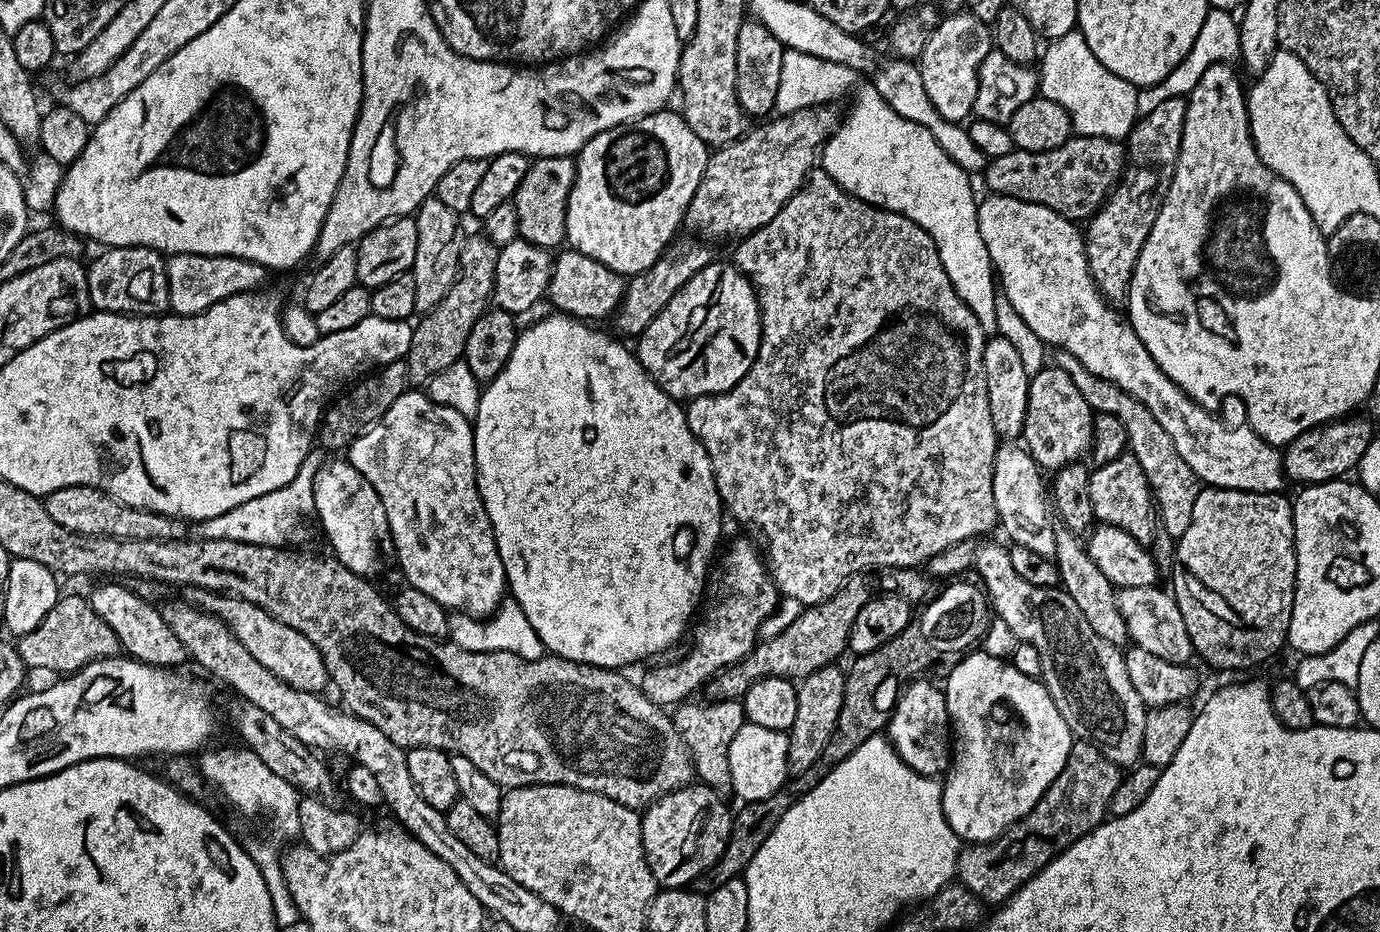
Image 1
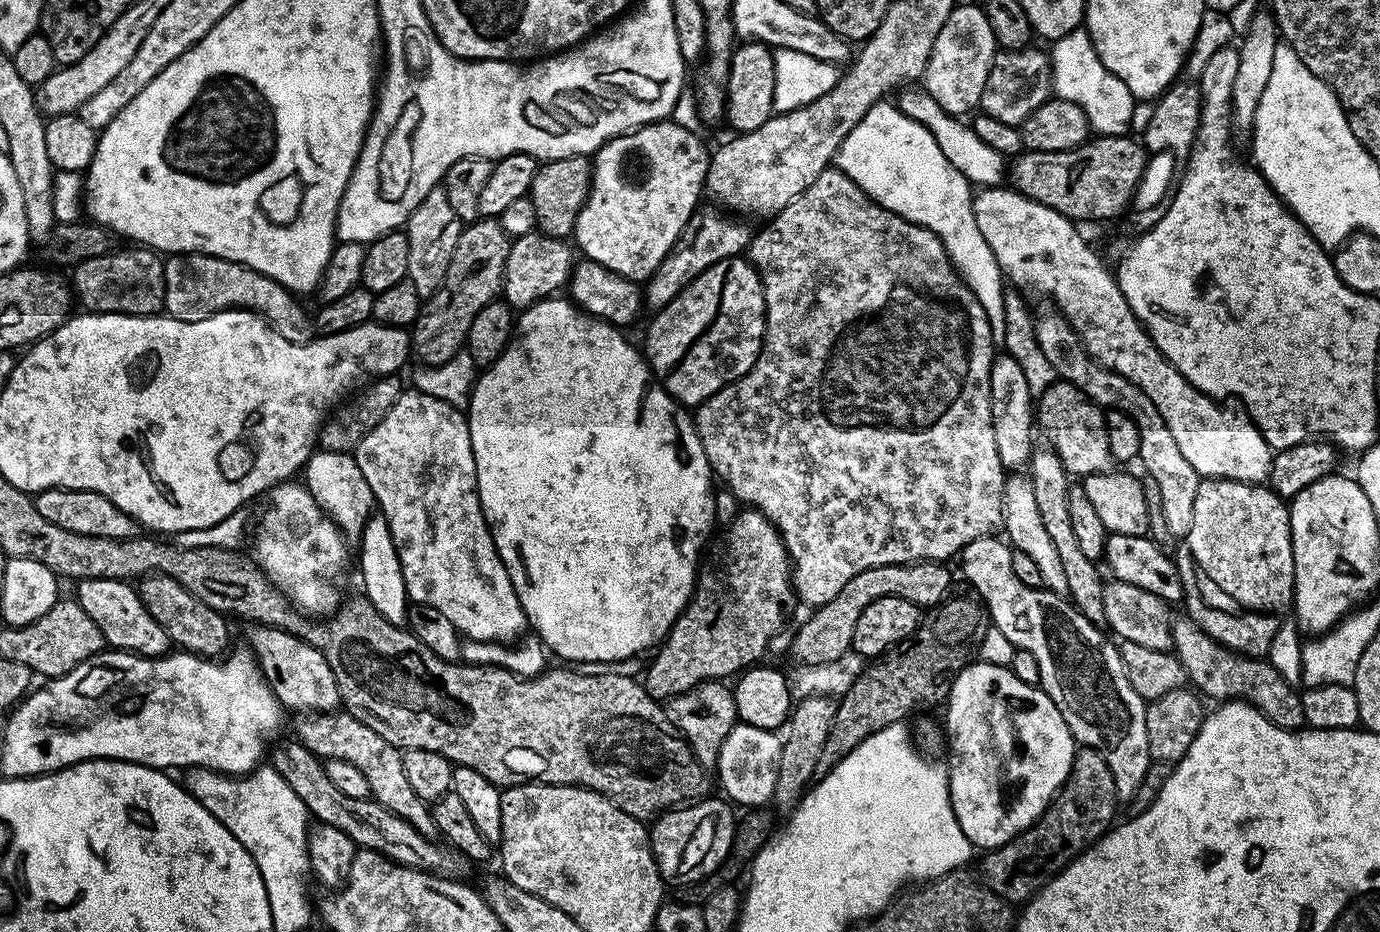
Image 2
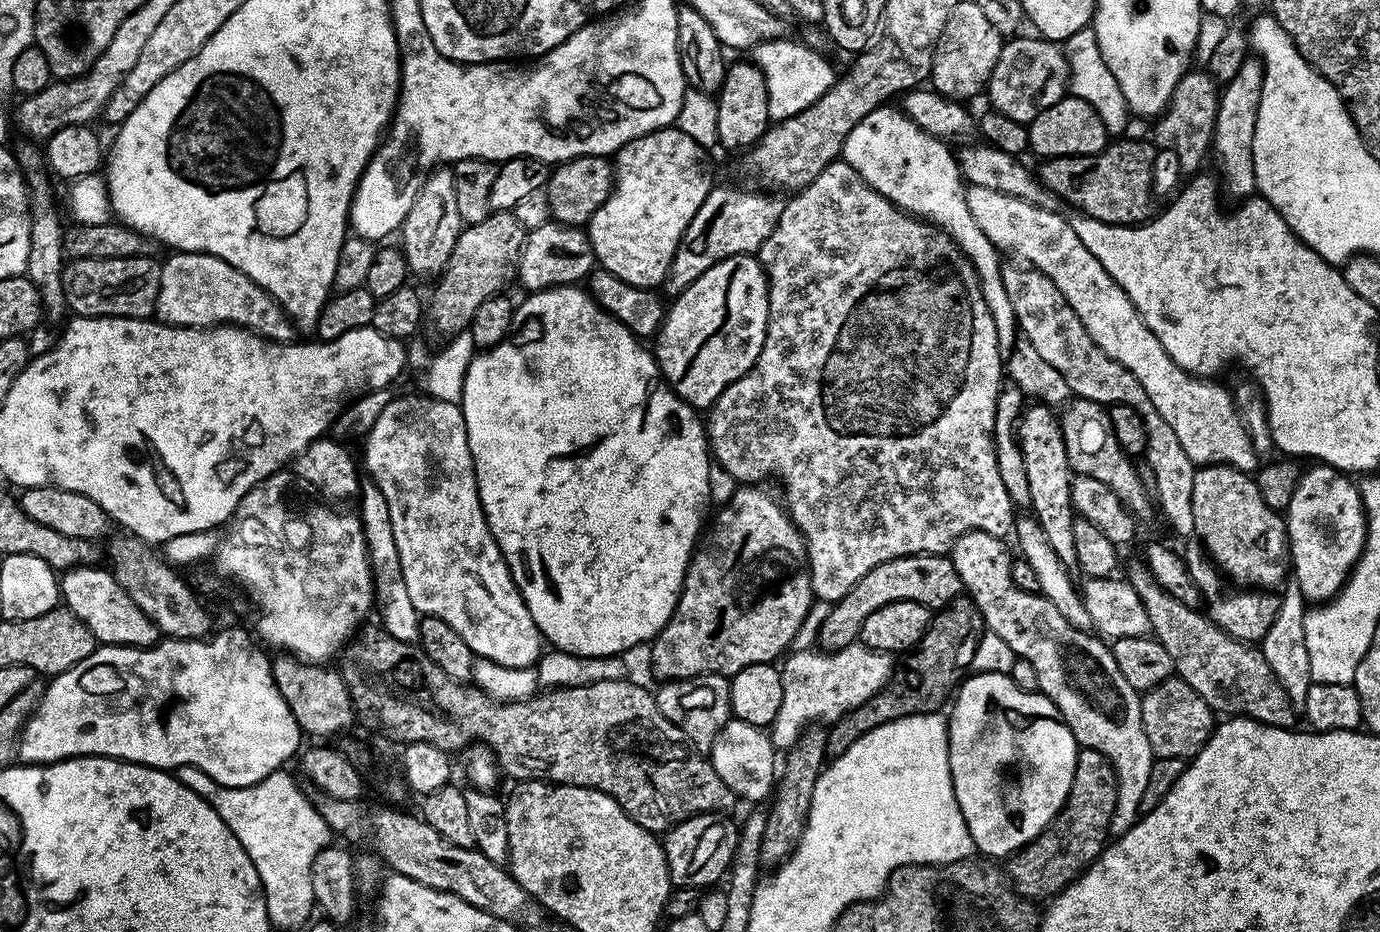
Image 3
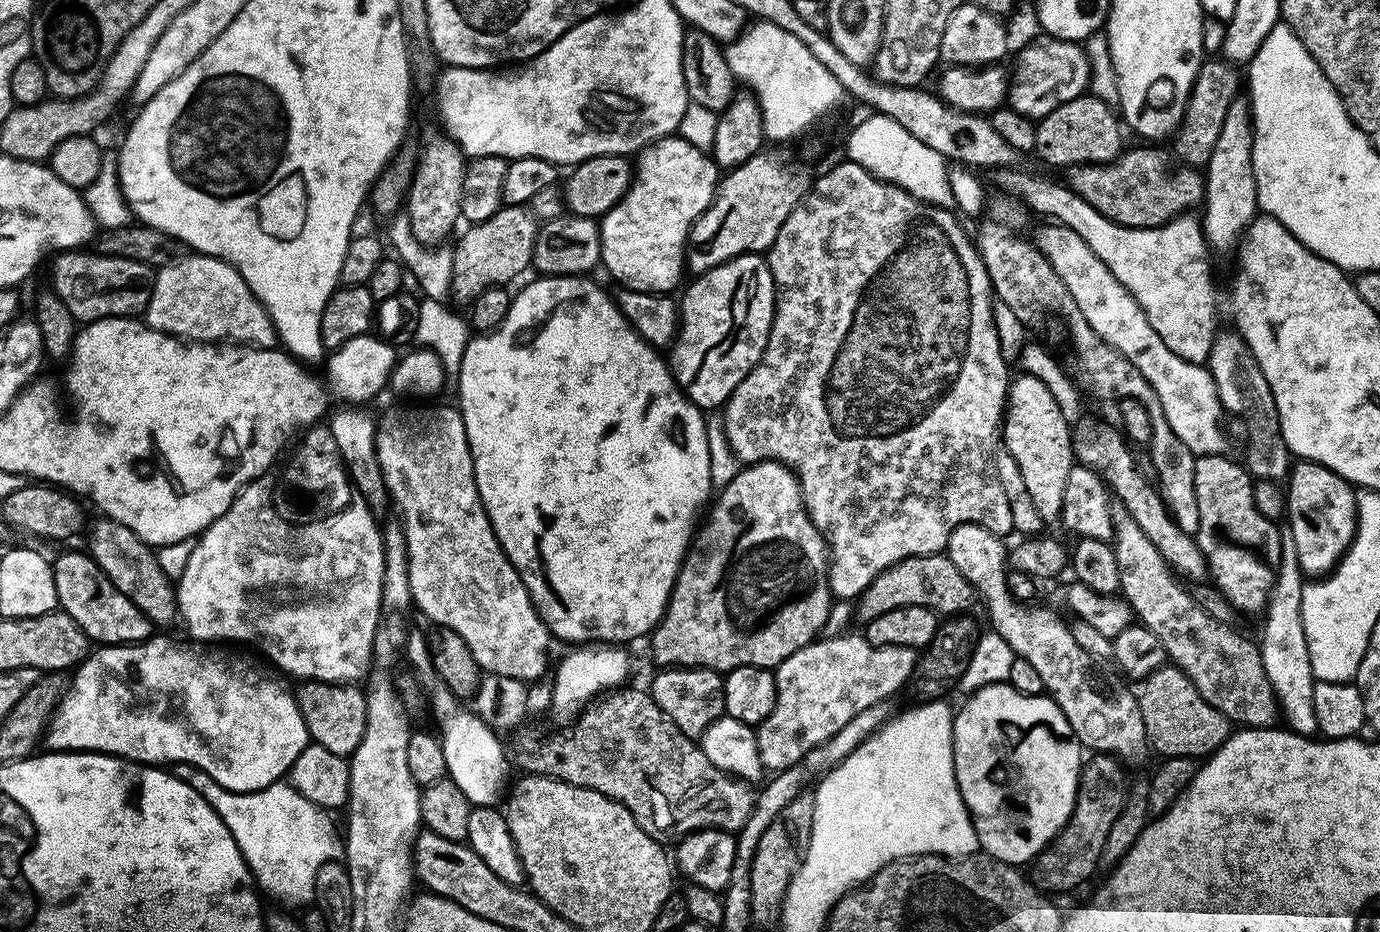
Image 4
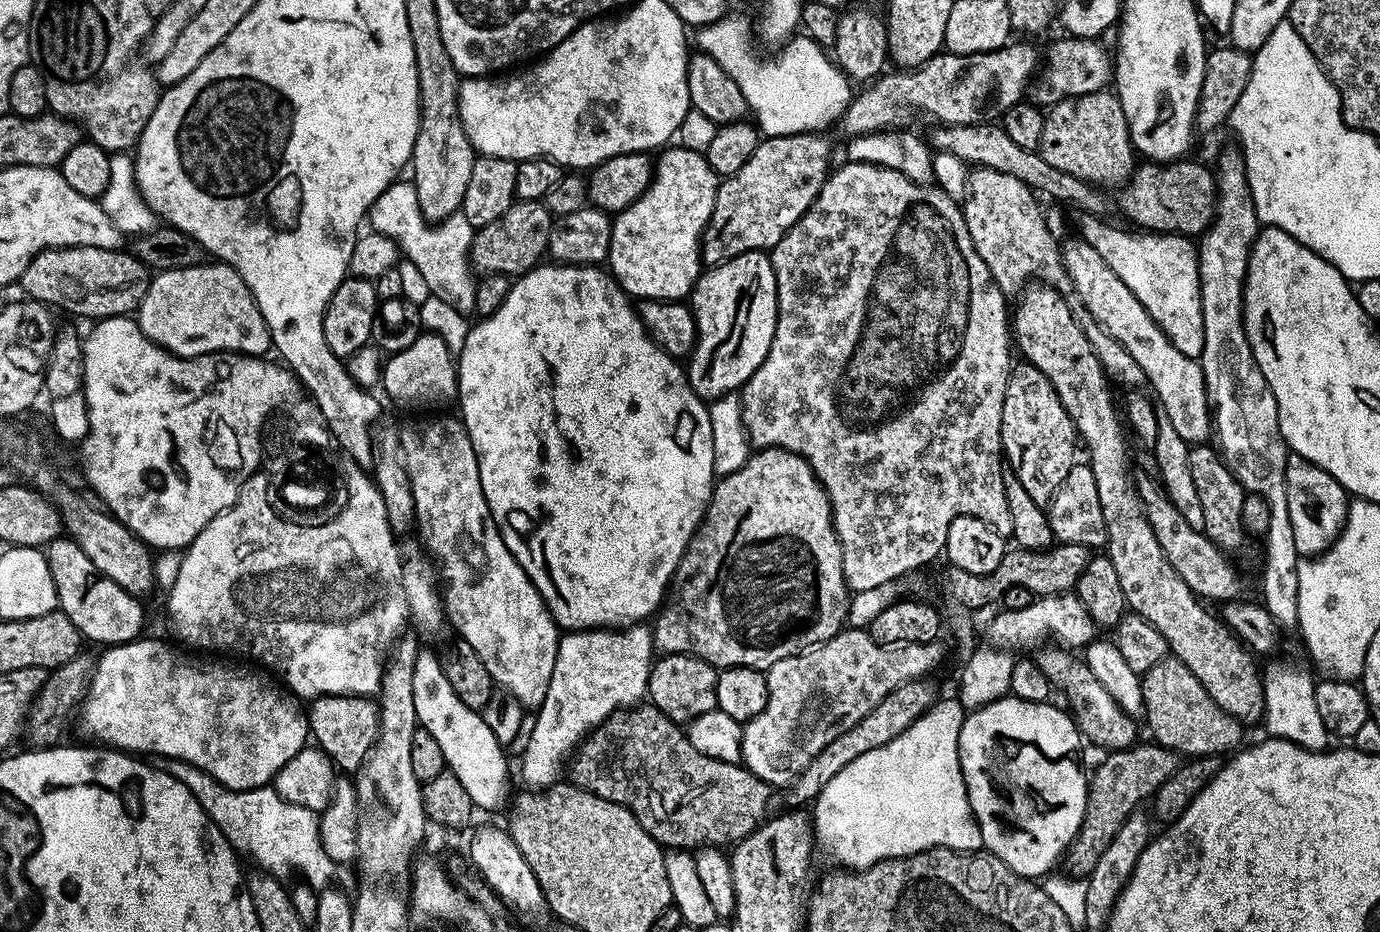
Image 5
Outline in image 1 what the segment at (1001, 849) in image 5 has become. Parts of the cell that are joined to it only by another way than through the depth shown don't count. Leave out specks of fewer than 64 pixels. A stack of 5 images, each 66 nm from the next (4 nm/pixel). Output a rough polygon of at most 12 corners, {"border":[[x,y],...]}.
{"border":[[969,651],[942,684],[944,816],[1002,836],[1074,737],[1048,687]]}

